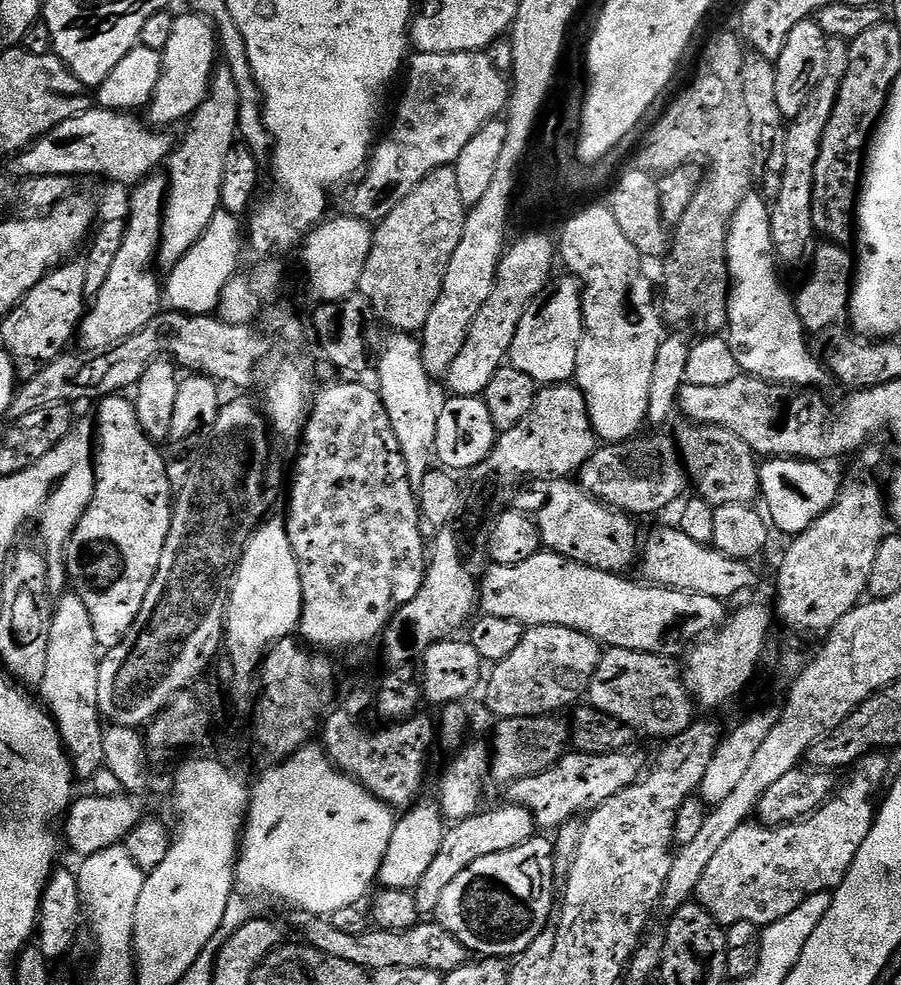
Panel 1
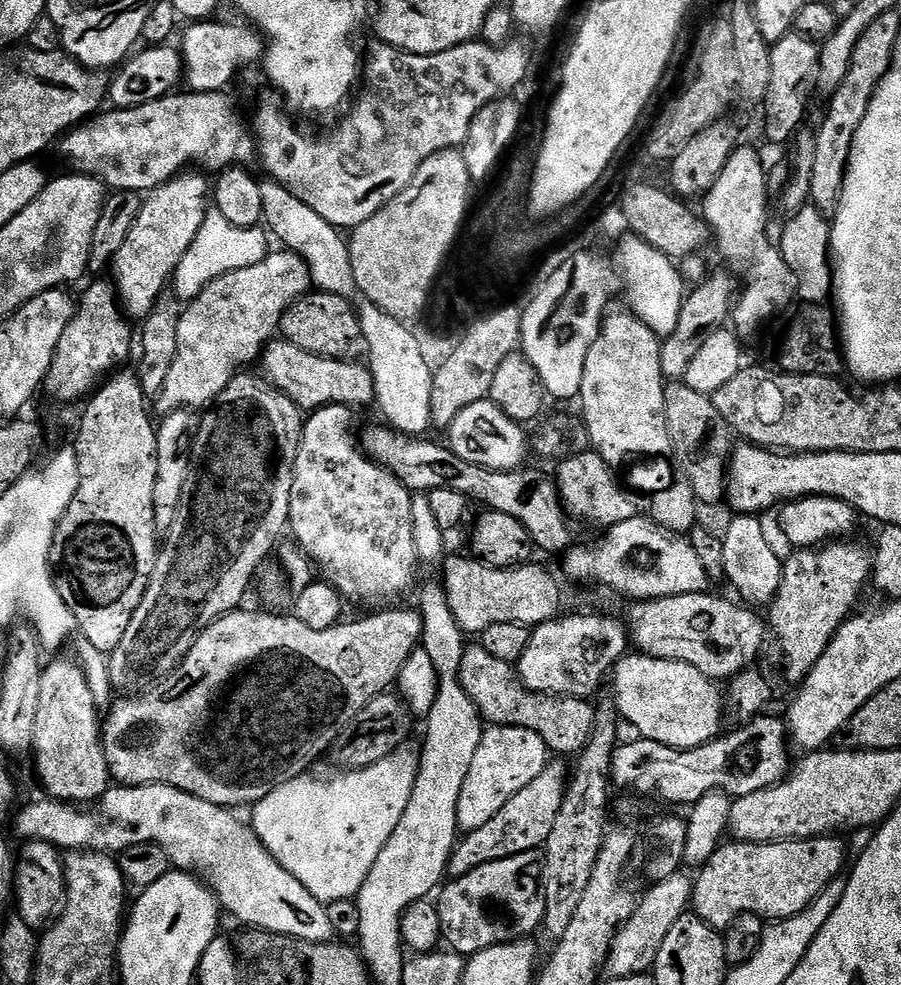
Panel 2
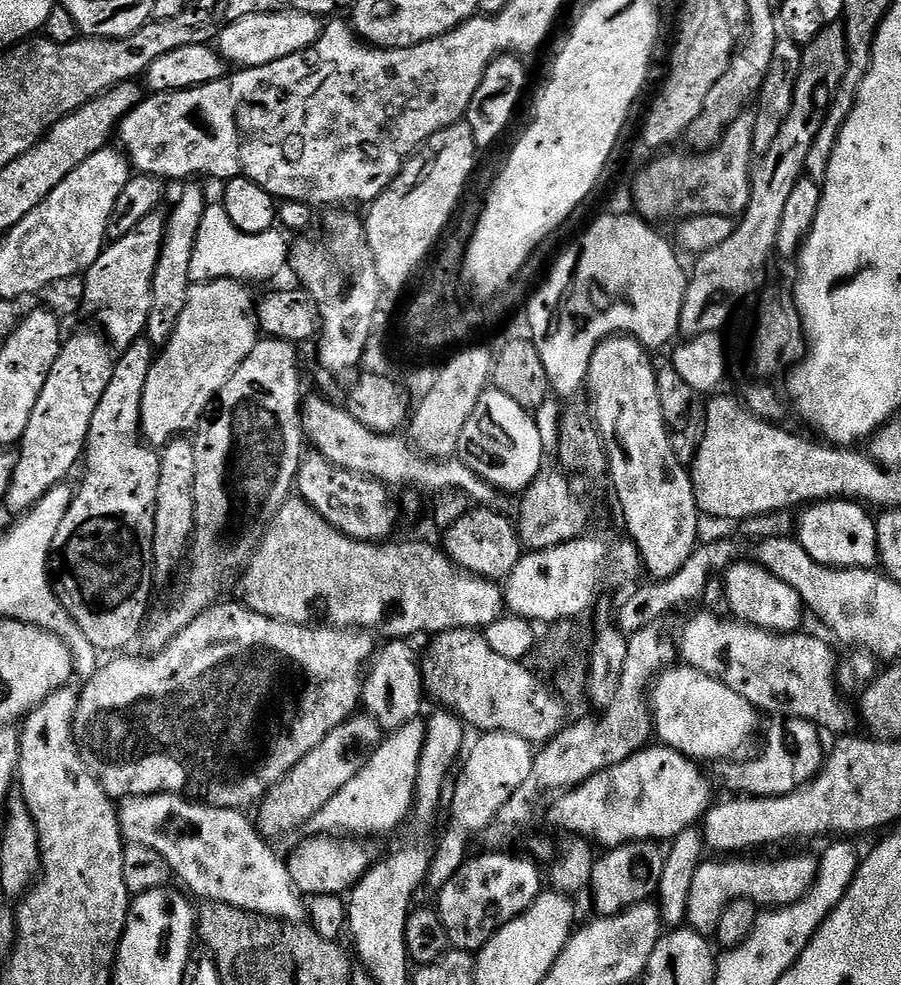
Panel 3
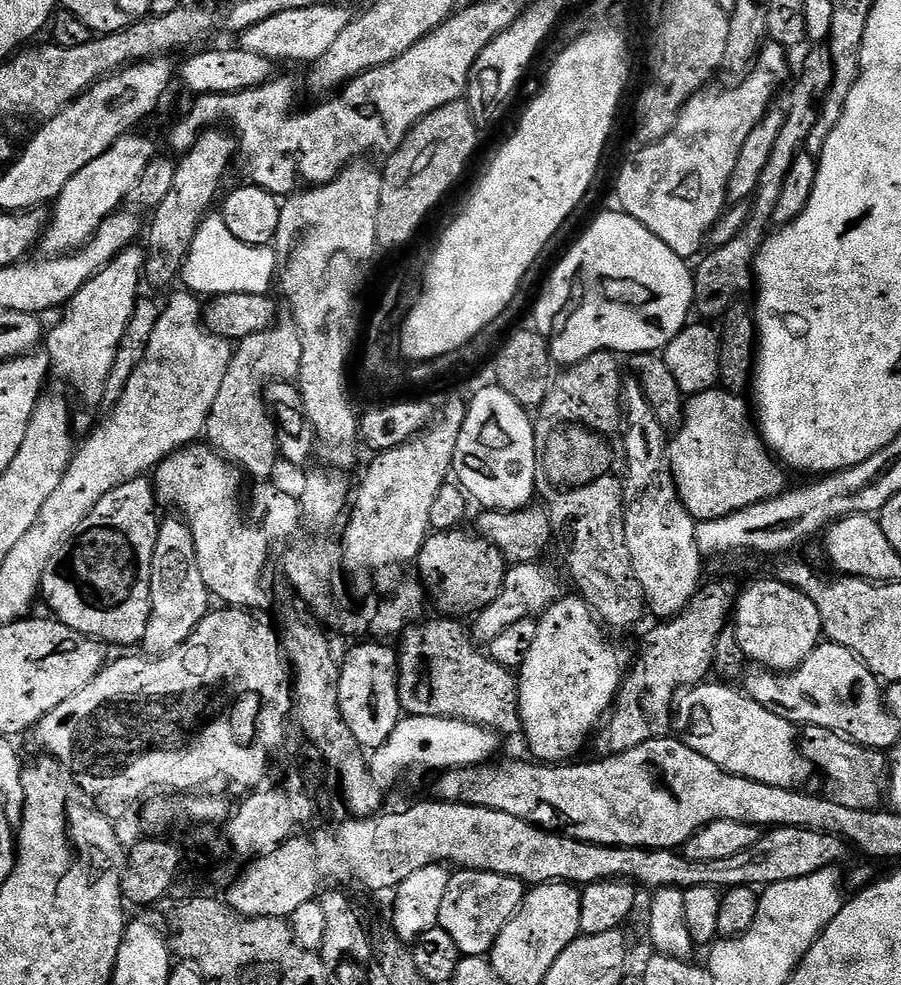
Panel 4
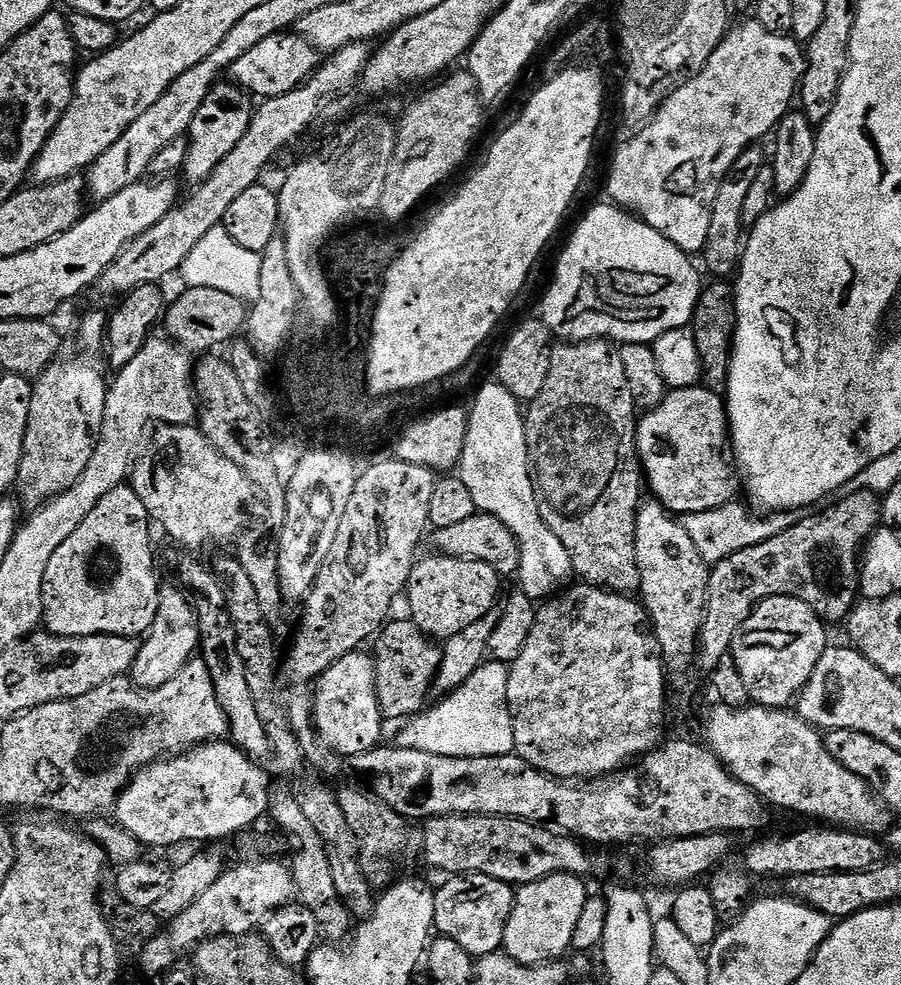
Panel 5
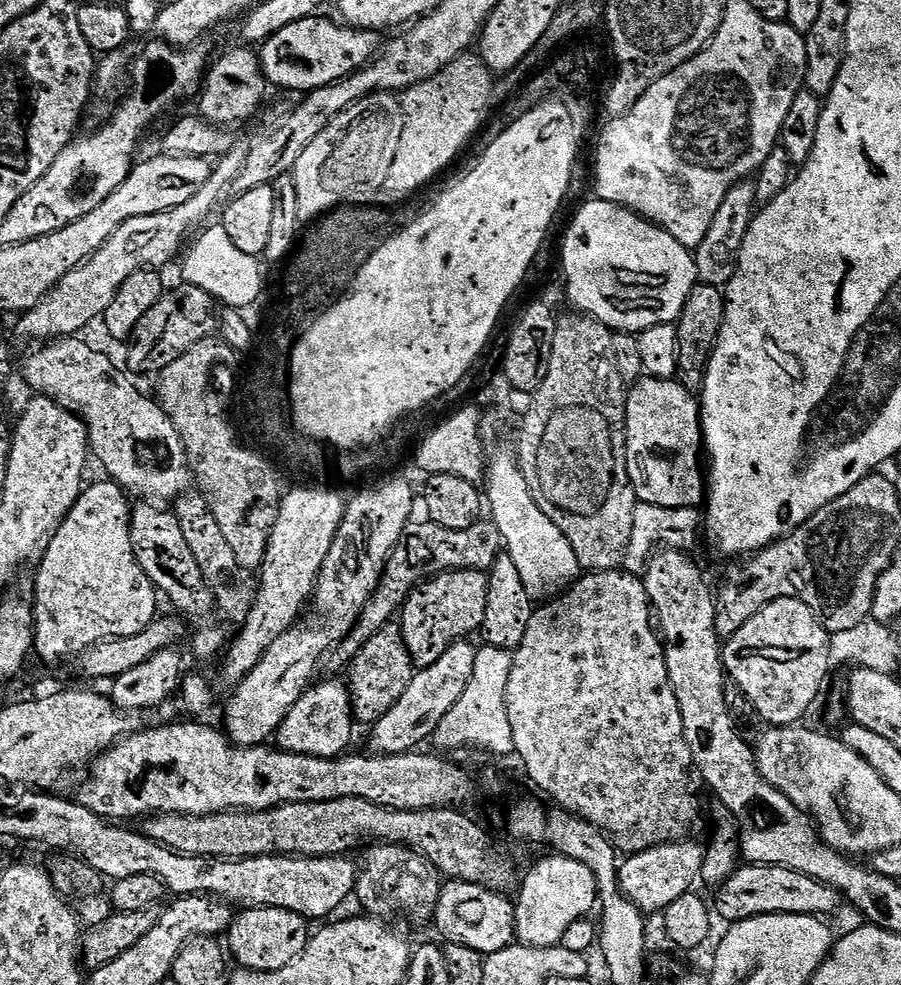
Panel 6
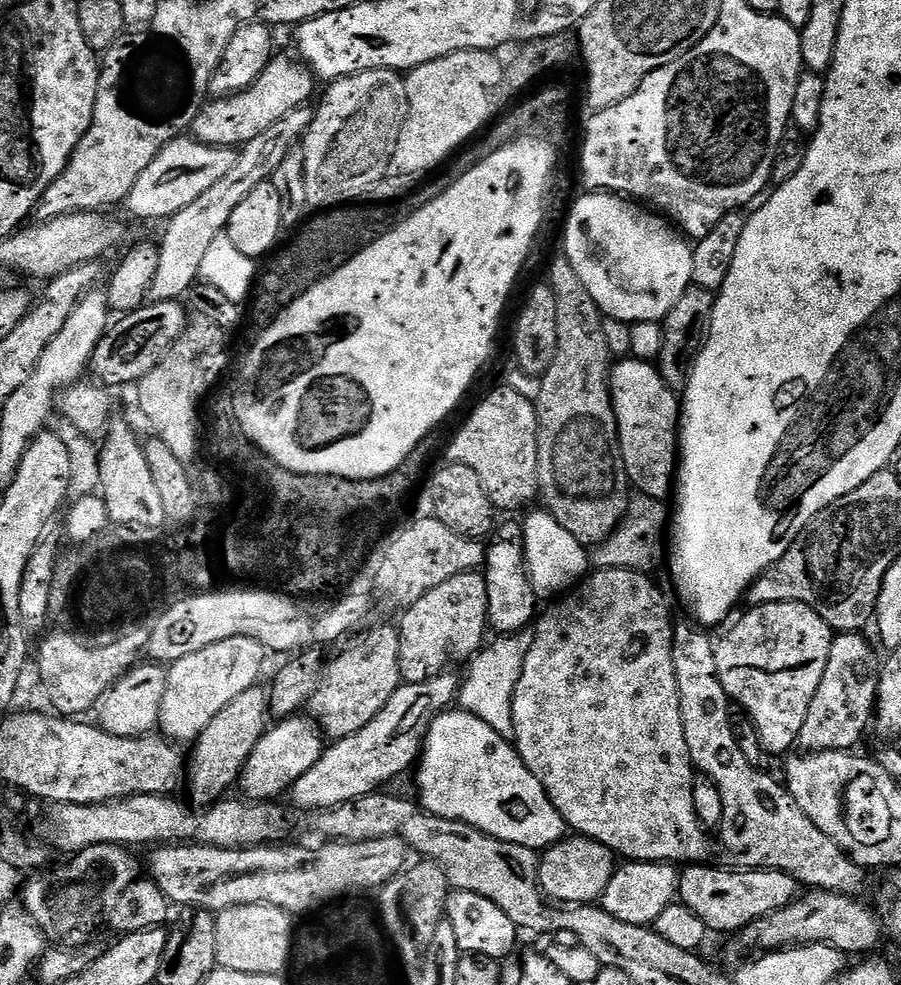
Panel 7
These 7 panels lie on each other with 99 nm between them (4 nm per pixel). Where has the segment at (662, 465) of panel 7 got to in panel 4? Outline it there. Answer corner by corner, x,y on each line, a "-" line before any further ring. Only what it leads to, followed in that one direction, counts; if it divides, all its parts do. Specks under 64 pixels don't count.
720,386
687,397
684,421
675,429
673,436
676,437
667,441
668,467
672,470
680,501
697,522
734,514
746,506
754,506
763,500
780,496
789,487
790,481
784,477
784,465
768,451
768,446
750,415
749,405
748,408
744,405
744,398
743,395
727,391

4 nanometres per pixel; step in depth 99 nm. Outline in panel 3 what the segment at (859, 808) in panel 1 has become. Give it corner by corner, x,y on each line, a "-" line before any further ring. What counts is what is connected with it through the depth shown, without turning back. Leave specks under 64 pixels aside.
814,855
796,856
793,860
780,860
777,864
751,864
748,858
711,858
705,859
698,866
694,874
694,882
690,884
690,896
688,898
688,915
686,917
687,927
699,936
711,937
716,927
720,925
722,914
731,904
737,900
746,900
753,906
761,906
768,910
785,908
794,902
798,902
812,886
812,881
820,874
820,862

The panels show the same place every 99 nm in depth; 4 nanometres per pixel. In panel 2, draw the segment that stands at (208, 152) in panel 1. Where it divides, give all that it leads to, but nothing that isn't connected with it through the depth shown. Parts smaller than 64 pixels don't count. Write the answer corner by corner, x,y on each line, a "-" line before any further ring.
188,170
155,188
144,200
142,210
138,214
138,222
134,222
134,230
130,230
130,238
126,238
126,242
122,242
122,250
118,250
114,261
114,269
116,268
114,280
129,317
146,318
155,310
156,305
161,303
163,296
160,295
163,294
164,287
167,284
169,287
186,250
190,250
194,238
198,238
198,232
202,230
204,219
208,217
210,211
210,180
199,174
204,175
196,170

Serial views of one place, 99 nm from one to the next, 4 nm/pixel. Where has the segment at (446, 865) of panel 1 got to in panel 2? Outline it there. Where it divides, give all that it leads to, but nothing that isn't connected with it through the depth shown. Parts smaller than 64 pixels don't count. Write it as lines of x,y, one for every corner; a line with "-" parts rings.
549,762
522,790
490,818
478,830
463,833
456,841
456,847
449,858
447,875
455,878
470,874
470,870
478,870
478,866
486,866
495,860
502,858
514,858
518,854
526,854
543,849
544,844
550,838
550,830
554,830
554,822
558,819
558,810
562,810
562,802
566,791
566,781
569,779
569,769
564,769
560,762

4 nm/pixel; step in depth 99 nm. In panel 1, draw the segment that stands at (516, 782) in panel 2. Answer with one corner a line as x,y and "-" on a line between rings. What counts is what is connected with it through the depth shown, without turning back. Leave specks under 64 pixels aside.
518,717
515,720
499,721
496,737
490,740
490,776
502,786
509,786
516,780
536,777
547,771
564,756
566,728
556,718

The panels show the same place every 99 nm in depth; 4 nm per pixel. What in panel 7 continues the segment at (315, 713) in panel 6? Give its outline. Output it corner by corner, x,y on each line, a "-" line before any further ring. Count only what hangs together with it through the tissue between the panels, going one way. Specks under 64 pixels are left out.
295,714
273,723
265,731
258,746
254,746
238,781
238,788
245,792
243,795
249,801
268,802
273,798
280,798
320,759
326,747
321,729
311,719
303,720
302,717
303,715

